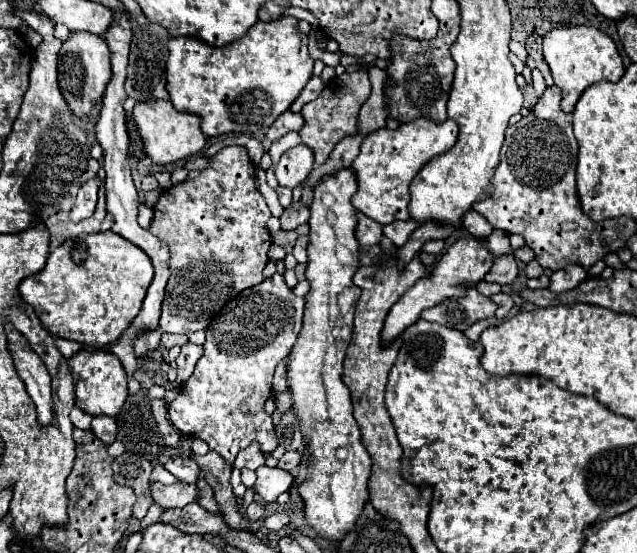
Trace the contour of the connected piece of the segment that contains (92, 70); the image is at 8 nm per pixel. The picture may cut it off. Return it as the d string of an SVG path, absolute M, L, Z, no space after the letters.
M87 31L71 33L71 37L63 43L59 53L59 87L69 105L69 109L77 117L87 117L93 105L103 97L103 89L111 79L111 51L103 45L103 37L91 35Z

